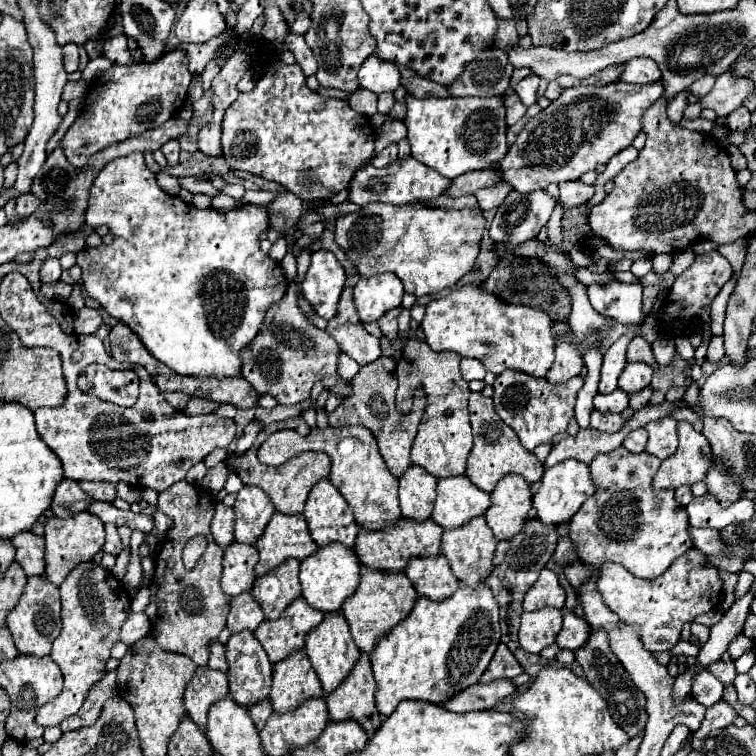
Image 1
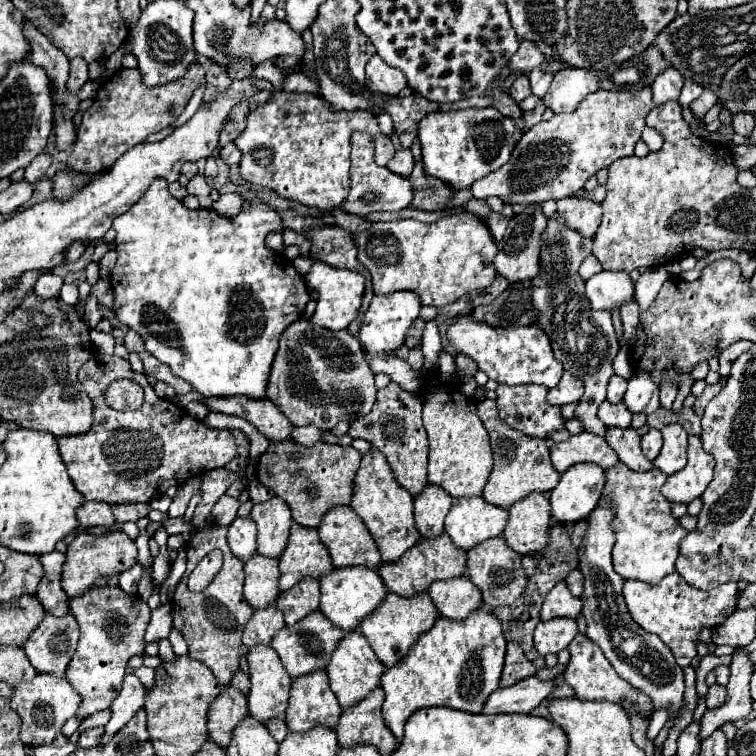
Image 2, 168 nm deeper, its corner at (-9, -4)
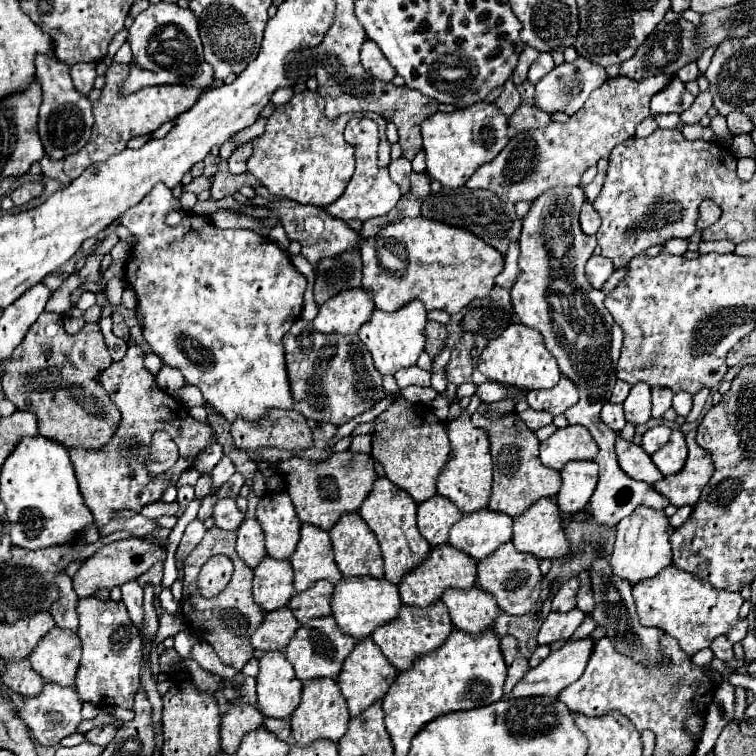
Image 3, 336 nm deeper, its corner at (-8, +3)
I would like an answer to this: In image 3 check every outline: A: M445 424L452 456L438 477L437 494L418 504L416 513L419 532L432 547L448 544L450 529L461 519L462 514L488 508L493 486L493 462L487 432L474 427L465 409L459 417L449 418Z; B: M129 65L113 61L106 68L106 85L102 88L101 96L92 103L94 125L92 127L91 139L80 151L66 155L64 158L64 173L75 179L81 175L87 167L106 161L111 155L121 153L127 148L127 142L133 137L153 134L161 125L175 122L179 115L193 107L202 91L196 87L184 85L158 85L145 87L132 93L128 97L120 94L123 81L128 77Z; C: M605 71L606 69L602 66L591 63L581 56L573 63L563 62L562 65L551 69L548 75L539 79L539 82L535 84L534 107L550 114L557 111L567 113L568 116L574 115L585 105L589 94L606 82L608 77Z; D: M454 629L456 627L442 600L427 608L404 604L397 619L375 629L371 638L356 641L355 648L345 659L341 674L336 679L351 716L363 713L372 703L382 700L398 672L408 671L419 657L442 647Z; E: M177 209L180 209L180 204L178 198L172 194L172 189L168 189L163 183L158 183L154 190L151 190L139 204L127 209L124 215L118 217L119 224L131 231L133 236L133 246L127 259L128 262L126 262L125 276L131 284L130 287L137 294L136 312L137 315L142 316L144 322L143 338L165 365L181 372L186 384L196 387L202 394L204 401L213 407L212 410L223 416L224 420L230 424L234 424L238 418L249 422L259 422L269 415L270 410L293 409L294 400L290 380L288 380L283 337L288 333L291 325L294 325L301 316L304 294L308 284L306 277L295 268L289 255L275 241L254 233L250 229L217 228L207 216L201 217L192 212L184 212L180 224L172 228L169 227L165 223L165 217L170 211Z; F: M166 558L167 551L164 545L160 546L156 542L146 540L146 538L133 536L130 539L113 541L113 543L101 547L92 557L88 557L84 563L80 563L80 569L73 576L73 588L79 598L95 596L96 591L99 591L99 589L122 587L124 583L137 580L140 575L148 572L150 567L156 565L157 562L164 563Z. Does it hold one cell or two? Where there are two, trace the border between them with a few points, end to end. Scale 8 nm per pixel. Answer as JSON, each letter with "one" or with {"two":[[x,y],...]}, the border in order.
{"A":{"two":[[437,494],[447,498],[461,514]]},"B":"one","C":"one","D":{"two":[[370,638],[396,668],[397,672]]},"E":"one","F":"one"}

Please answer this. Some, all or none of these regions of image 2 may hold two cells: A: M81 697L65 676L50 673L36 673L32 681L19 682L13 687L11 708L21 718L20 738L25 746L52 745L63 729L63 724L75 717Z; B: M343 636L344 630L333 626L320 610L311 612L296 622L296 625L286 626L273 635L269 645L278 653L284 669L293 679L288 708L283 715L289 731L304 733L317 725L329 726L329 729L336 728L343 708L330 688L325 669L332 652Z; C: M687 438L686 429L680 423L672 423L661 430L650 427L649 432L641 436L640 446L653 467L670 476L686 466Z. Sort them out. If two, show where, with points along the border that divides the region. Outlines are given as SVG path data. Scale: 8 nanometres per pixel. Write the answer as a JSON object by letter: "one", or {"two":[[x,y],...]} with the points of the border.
{"A":"one","B":{"two":[[324,669],[315,669],[293,679]]},"C":{"two":[[661,430],[662,444],[653,461]]}}

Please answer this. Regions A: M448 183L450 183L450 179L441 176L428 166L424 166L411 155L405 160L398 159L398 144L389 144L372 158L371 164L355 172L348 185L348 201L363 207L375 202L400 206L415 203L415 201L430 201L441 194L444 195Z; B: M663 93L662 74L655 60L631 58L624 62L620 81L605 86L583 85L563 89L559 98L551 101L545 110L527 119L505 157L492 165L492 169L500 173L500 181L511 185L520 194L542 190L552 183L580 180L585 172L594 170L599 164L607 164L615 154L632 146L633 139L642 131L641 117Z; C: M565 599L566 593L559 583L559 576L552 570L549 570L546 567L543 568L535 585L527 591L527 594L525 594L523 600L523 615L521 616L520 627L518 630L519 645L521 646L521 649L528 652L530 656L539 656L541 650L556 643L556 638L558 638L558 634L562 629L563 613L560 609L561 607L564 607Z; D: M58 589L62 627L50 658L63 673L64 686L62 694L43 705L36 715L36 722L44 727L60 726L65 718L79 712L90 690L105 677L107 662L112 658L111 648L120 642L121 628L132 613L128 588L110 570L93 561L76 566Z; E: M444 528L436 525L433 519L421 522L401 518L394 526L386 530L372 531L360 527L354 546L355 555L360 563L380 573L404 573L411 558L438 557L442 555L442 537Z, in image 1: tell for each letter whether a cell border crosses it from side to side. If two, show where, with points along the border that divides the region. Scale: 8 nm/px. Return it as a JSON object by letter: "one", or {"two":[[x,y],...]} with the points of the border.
{"A":{"two":[[397,159],[383,167],[376,167],[371,164]]},"B":{"two":[[620,81],[631,83],[661,81]]},"C":{"two":[[559,609],[546,606],[539,607],[533,611],[523,611]]},"D":"one","E":"one"}

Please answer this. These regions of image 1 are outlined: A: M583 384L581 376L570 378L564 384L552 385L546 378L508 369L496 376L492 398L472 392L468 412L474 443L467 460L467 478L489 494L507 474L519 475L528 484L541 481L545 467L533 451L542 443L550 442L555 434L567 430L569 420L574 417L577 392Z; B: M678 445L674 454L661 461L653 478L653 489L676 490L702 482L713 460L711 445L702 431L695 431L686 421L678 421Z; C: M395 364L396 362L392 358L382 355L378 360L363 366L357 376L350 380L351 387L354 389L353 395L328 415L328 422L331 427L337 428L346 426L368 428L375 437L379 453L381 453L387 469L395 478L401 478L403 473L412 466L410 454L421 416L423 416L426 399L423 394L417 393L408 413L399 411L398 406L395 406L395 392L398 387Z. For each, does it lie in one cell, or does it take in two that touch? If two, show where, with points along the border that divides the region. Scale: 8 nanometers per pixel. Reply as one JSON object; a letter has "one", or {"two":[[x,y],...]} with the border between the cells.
{"A":{"two":[[492,398],[494,411],[516,433],[520,443],[532,451]]},"B":"one","C":"one"}

